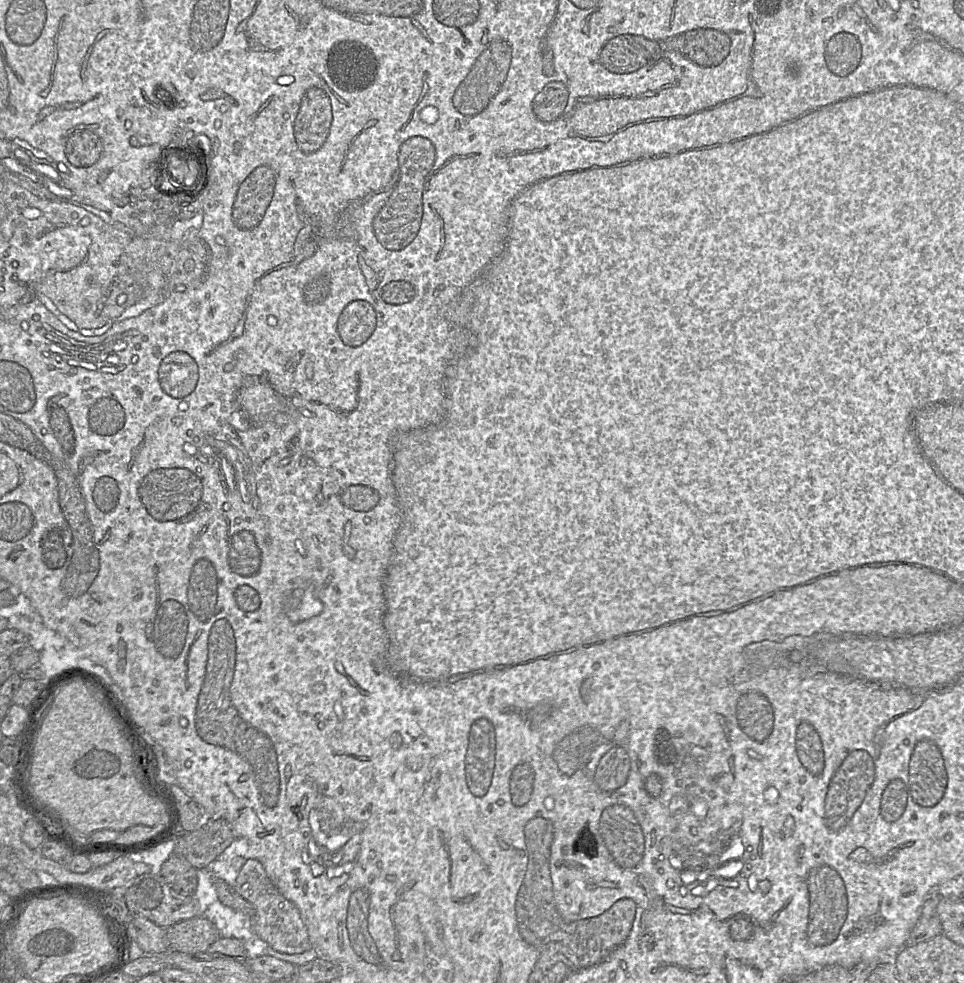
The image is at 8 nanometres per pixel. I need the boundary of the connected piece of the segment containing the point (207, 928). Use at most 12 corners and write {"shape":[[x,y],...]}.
{"shape":[[202,916],[166,928],[170,949],[206,952],[220,938]]}

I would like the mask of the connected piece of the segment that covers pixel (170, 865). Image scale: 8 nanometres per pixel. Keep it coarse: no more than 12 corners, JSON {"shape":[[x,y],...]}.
{"shape":[[174,852],[160,875],[175,897],[193,897],[197,869]]}

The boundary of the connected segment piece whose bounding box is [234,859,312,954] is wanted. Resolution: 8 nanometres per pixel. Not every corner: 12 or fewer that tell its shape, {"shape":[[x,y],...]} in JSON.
{"shape":[[260,861],[234,889],[254,906],[253,931],[274,950],[312,948],[299,909]]}

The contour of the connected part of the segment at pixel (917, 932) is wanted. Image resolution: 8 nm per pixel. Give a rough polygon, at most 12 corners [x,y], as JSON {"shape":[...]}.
{"shape":[[931,893],[905,946],[942,934],[937,913],[941,900]]}

